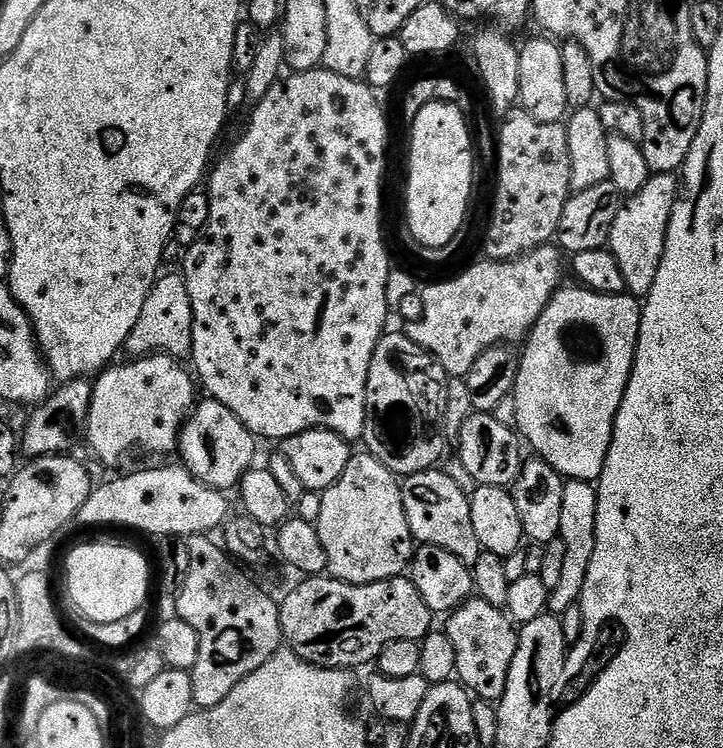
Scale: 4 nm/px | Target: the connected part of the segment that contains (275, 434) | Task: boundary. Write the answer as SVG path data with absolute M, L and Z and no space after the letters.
M323 66L309 72L285 75L276 81L266 98L251 105L252 113L240 141L220 161L215 161L207 177L208 221L204 224L204 233L193 244L187 245L182 265L190 306L194 310L191 367L199 387L203 391L205 388L211 399L222 402L222 406L226 406L226 410L230 410L230 414L234 414L238 422L242 422L242 426L257 438L265 436L279 442L294 434L302 434L307 428L325 428L346 441L363 441L366 382L374 350L389 327L386 282L394 267L393 261L388 261L388 248L380 229L380 207L384 204L384 159L388 156L388 120L376 96L379 95L363 79L351 80Z

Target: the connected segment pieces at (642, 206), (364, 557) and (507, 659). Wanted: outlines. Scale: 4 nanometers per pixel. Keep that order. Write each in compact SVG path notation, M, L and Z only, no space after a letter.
M655 173L646 182L646 186L638 190L638 194L627 197L623 201L622 207L618 210L618 218L614 218L614 230L610 230L607 247L614 254L614 258L618 258L618 267L622 270L625 289L637 298L647 298L654 286L654 278L658 278L658 266L662 262L666 234L670 226L670 214L674 210L679 195L680 184L673 173Z
M370 454L363 455L353 455L346 470L342 470L339 482L322 493L322 510L316 523L316 533L318 538L322 538L322 550L326 550L328 559L327 575L347 584L369 584L403 576L409 571L414 551L410 522L406 522L406 510L402 502L401 481L396 473L378 462L378 458Z
M469 598L447 617L446 631L450 642L454 642L456 676L459 683L473 697L497 702L506 690L507 675L514 660L517 642L517 625L513 624L504 608L490 606L490 602Z

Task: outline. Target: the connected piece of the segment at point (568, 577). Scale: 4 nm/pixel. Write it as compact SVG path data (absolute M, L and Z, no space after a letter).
M568 480L564 483L561 505L561 525L558 538L563 542L563 562L558 584L549 591L548 612L563 616L580 599L586 573L594 556L597 542L597 492L591 481Z

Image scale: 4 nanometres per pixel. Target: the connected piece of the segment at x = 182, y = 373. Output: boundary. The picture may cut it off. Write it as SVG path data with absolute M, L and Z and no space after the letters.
M149 354L129 359L127 362L129 364L113 363L95 377L88 421L84 427L86 444L92 447L93 454L108 468L118 467L131 452L136 452L139 448L152 456L164 456L167 452L175 453L180 443L180 431L198 403L197 381L187 367L184 369L180 365L183 363L177 357Z

